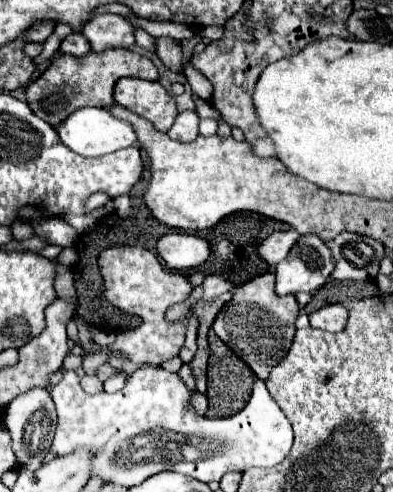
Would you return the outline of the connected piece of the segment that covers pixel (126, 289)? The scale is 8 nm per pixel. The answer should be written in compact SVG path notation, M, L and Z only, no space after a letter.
M116 246L108 248L98 258L100 274L104 278L104 296L110 304L116 308L136 314L142 318L140 328L134 330L121 330L117 332L116 340L110 346L112 352L124 352L128 360L134 364L150 364L160 366L162 362L178 356L182 344L184 344L184 324L186 318L178 324L166 324L164 312L168 306L182 302L192 292L190 280L178 272L166 272L160 264L160 260L146 248L140 246Z

